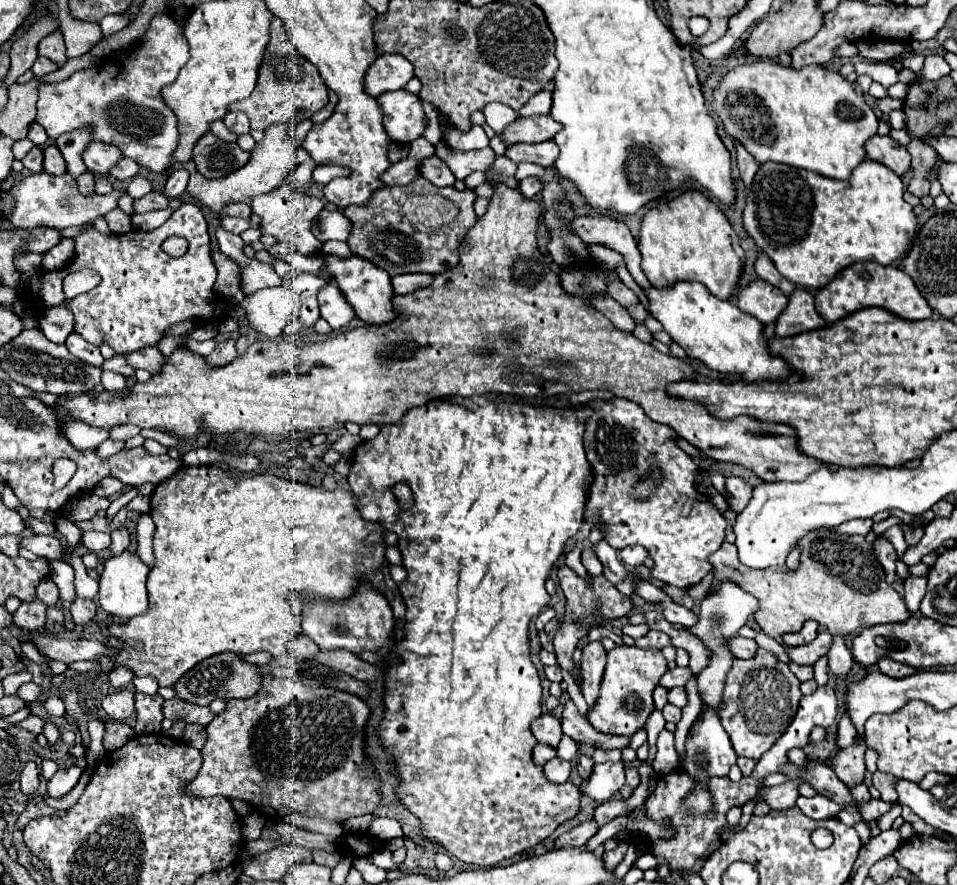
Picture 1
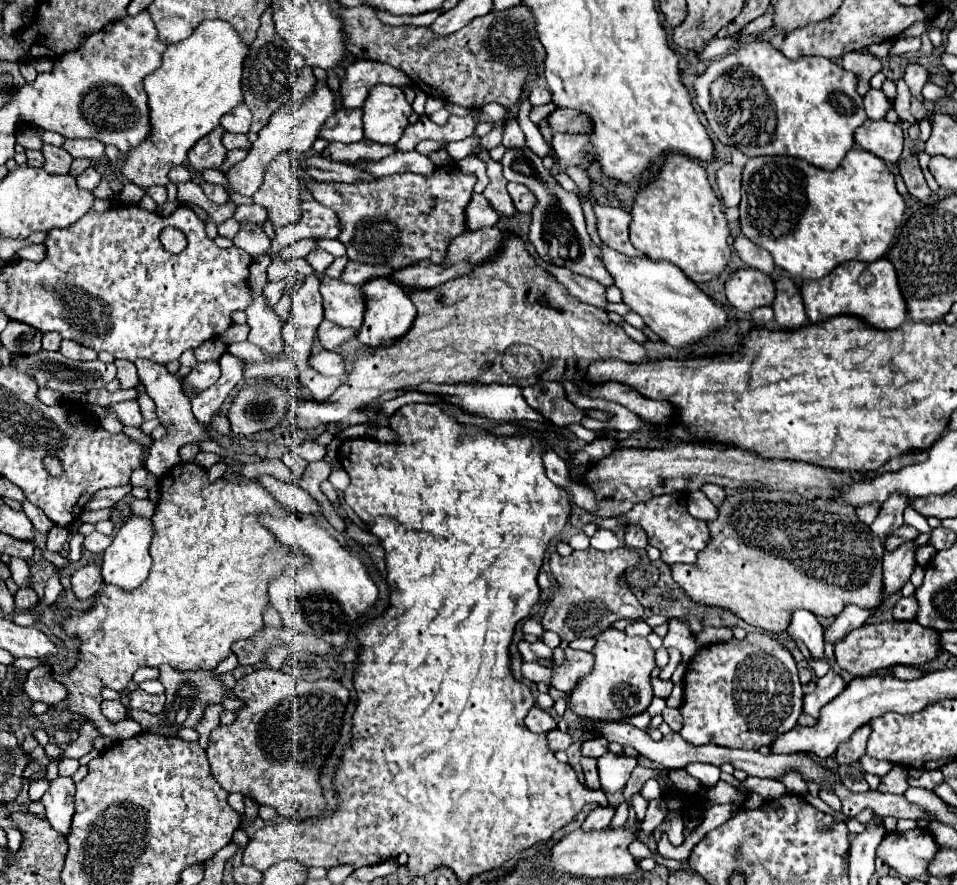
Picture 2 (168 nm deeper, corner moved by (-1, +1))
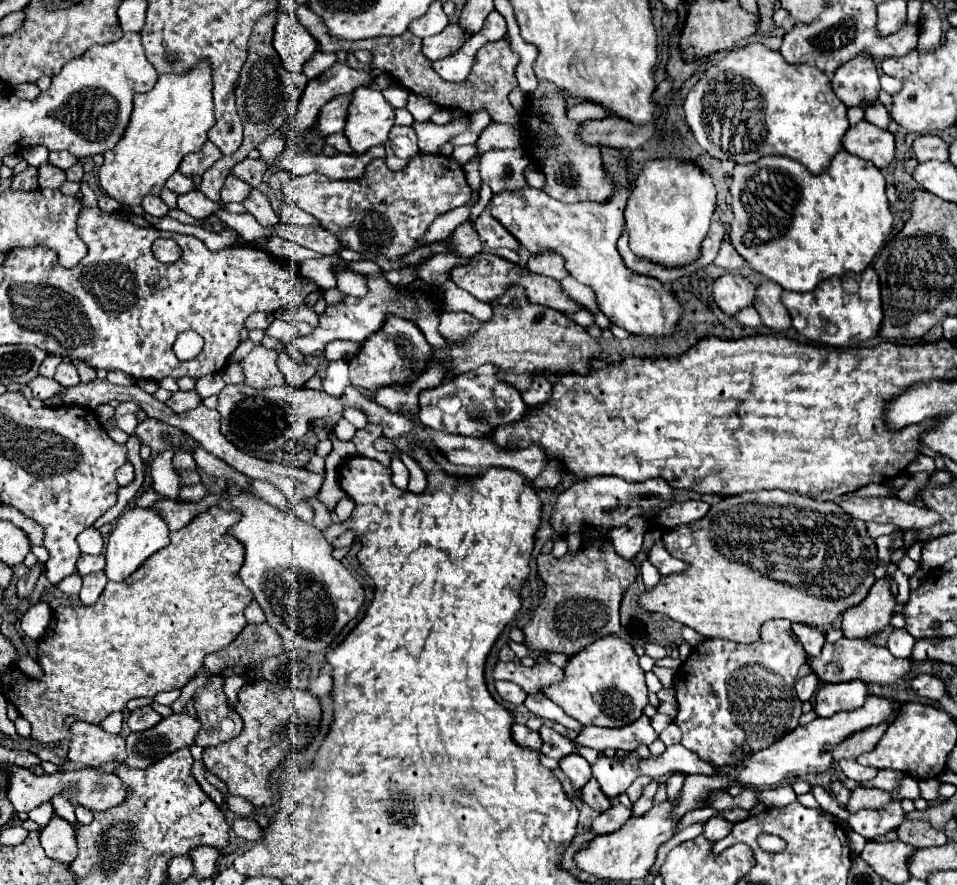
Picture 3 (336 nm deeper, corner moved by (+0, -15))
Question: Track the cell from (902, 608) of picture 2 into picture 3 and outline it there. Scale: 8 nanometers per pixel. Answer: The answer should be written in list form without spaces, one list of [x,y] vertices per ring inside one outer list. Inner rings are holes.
[[[905,628],[891,630],[889,640],[887,640],[889,652],[893,656],[899,656],[899,658],[909,658],[911,656],[911,650],[913,650],[913,644],[915,644],[915,638],[909,636],[909,632]]]

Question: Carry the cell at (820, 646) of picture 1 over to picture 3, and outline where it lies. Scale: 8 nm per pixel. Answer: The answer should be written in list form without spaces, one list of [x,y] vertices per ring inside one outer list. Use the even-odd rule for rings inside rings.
[[[887,578],[877,580],[869,596],[843,614],[841,628],[847,638],[867,638],[867,634],[887,628],[895,608],[895,594],[889,588]]]

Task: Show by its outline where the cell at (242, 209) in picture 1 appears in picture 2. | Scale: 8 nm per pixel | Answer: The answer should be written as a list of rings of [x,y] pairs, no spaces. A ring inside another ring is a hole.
[[[204,182],[204,184],[200,184],[200,186],[202,186],[204,194],[206,194],[214,204],[224,206],[224,204],[230,202],[230,196],[228,196],[228,192],[226,192],[224,186],[214,186],[214,184],[208,184],[208,182]]]

